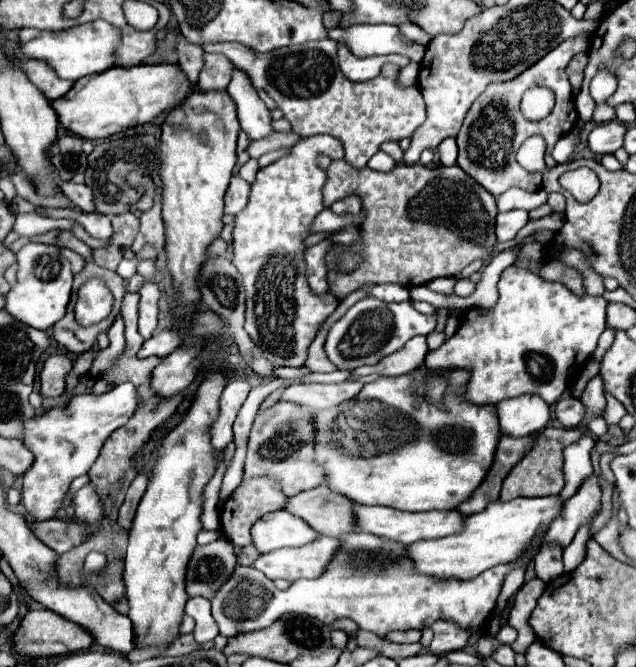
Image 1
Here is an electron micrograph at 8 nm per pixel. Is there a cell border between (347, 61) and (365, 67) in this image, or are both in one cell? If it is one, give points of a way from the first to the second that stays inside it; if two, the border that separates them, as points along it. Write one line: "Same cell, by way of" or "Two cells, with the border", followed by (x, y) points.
Same cell, by way of (357, 65)

